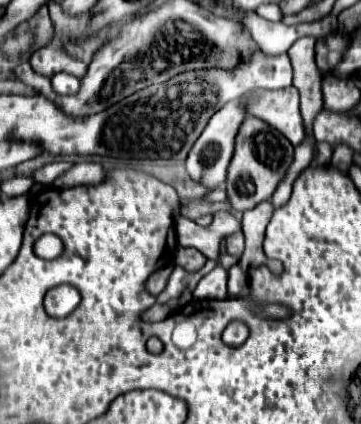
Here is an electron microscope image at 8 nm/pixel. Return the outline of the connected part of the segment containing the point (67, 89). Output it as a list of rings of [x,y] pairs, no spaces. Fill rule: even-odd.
[[[56,74],[52,78],[52,86],[58,94],[76,94],[78,92],[78,84],[80,80],[74,78],[74,76],[68,76],[68,74]]]

